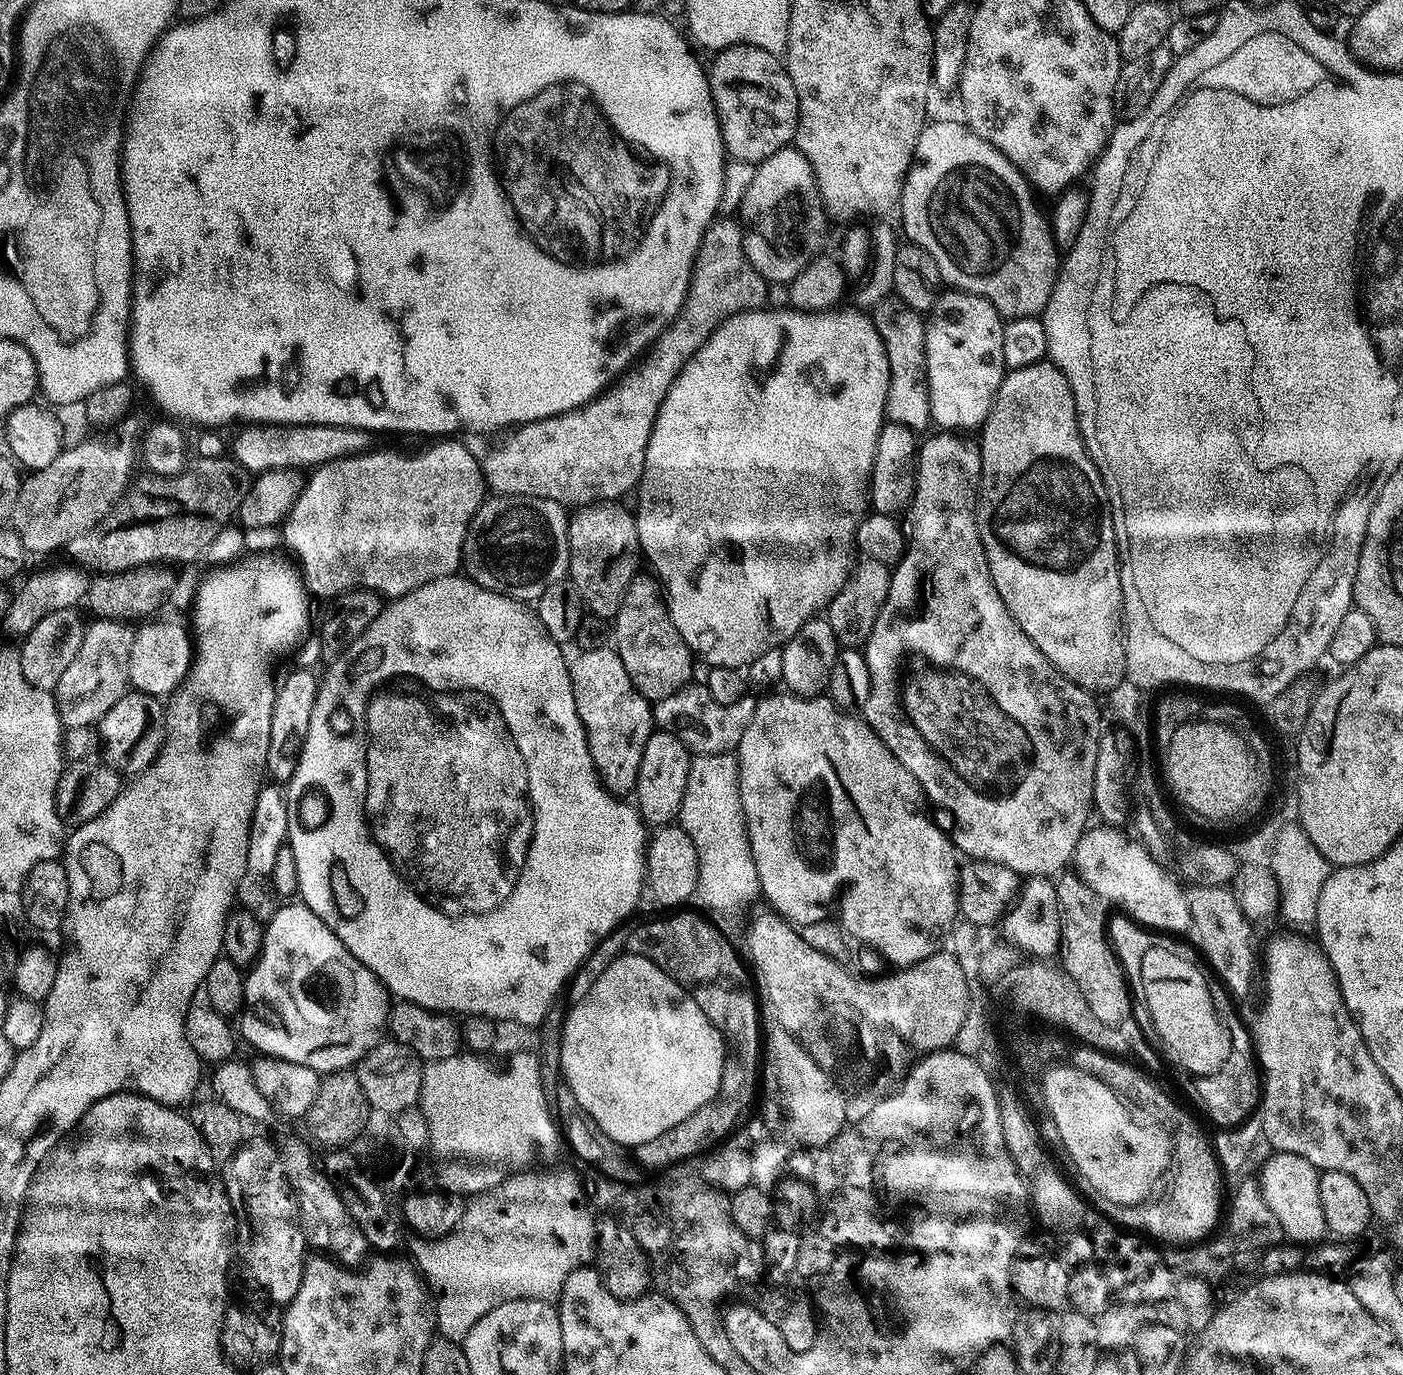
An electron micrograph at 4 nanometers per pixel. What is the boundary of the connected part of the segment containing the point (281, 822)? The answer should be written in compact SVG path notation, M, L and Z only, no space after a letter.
M274 786L261 787L256 799L246 846L246 870L242 874L238 893L239 907L261 922L267 922L278 907L278 897L272 889L274 861L276 861L278 850L286 847L288 839L288 801L285 793L278 791L280 790Z

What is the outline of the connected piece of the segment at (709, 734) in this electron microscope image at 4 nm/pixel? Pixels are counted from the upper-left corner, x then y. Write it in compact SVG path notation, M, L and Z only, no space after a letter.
M689 682L683 688L679 688L670 698L662 698L655 701L654 704L654 724L661 732L674 732L688 748L689 753L709 756L710 754L722 754L723 752L735 753L742 742L742 734L746 734L746 726L754 718L757 697L752 694L746 694L736 704L723 704L714 702L710 690L703 684Z

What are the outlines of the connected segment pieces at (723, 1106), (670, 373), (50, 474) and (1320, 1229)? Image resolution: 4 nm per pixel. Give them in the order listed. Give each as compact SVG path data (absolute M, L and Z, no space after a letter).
M740 1038L736 1040L736 1060L732 1068L732 1082L719 1084L715 1096L697 1108L688 1118L666 1130L664 1134L652 1138L650 1142L637 1145L635 1159L643 1169L662 1168L692 1156L699 1157L719 1145L734 1129L730 1122L744 1104L753 1105L758 1090L758 1073L762 1056L762 1038Z
M717 218L712 221L712 224L704 232L704 237L700 243L700 248L696 251L696 258L692 261L691 276L688 279L687 292L683 297L683 304L679 308L679 312L667 328L652 341L650 347L617 379L615 382L608 385L600 395L595 396L583 408L575 408L569 412L563 412L557 416L550 418L542 418L535 420L529 424L521 424L511 433L505 444L497 446L493 452L488 452L482 459L482 480L485 485L488 484L493 489L493 493L502 496L533 496L534 498L542 498L543 500L553 500L559 504L567 506L569 509L575 510L586 504L599 504L601 502L616 502L624 496L628 491L635 489L639 485L642 474L644 473L644 463L646 462L646 446L650 442L650 430L654 430L654 418L658 414L658 410L662 406L662 398L666 398L666 394L670 390L670 386L674 382L676 375L682 370L682 366L686 366L686 362L692 355L697 352L706 342L706 338L710 338L710 334L720 325L723 320L730 318L739 312L753 311L765 303L764 300L768 296L769 285L766 283L763 276L760 276L754 270L754 266L746 258L744 253L744 232L741 225L735 224L732 218Z
M88 440L85 444L74 445L73 448L65 447L60 456L54 458L54 462L50 462L50 466L35 469L31 474L25 475L21 479L18 498L14 502L10 517L11 527L18 534L18 538L22 538L25 553L63 549L72 539L85 536L120 499L121 493L130 482L128 471L131 468L131 462L122 453Z
M1273 1151L1271 1155L1272 1157L1261 1166L1260 1176L1258 1175L1260 1197L1266 1202L1270 1214L1278 1218L1278 1226L1282 1226L1289 1241L1297 1240L1292 1242L1297 1245L1308 1244L1307 1246L1323 1241L1328 1227L1322 1214L1320 1172L1298 1154Z

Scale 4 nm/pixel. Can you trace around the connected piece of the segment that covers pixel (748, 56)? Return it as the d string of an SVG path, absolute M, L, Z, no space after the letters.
M736 44L717 51L712 58L712 68L710 64L707 69L708 85L716 107L725 153L731 159L745 160L747 164L757 165L760 161L770 158L770 154L789 147L796 139L798 94L794 90L794 82L790 82L790 74L782 63L781 57L774 53L767 53L758 46Z

